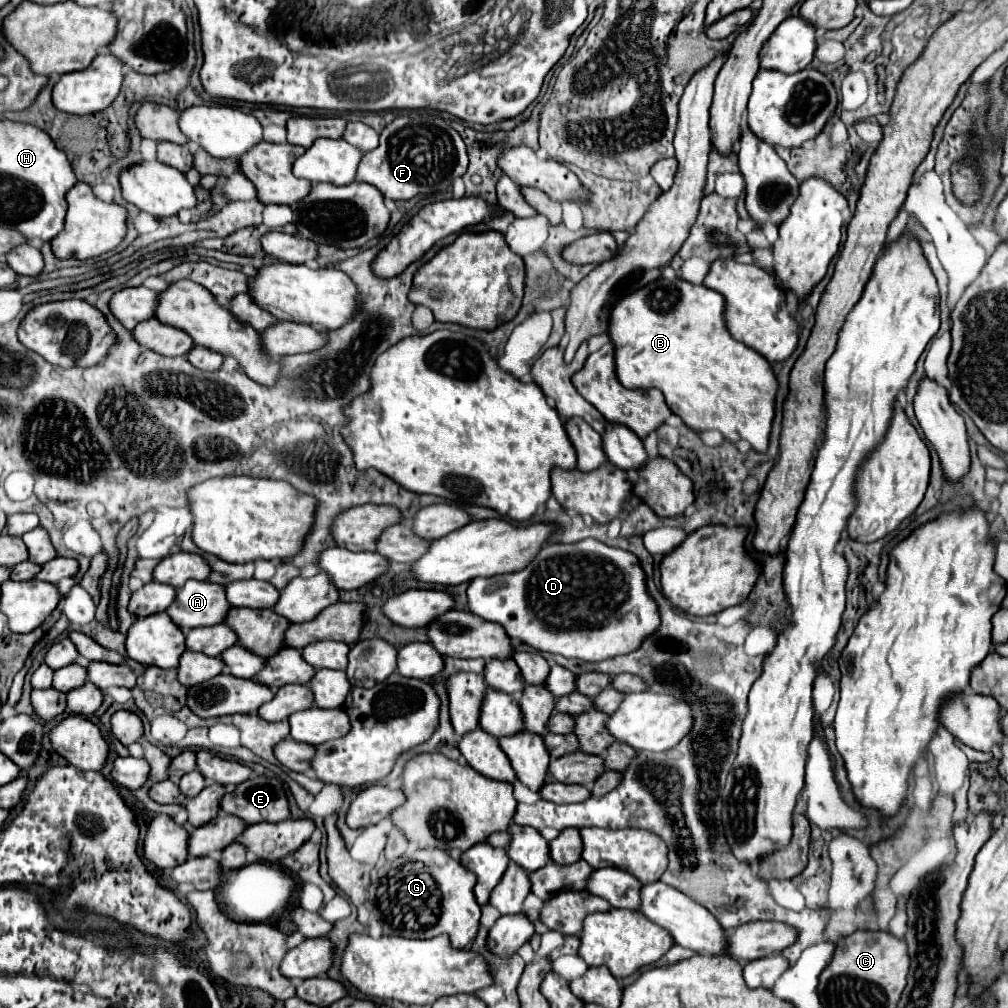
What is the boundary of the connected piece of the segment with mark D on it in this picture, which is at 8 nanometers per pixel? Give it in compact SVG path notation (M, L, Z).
M594 538L576 544L548 544L526 568L504 576L476 578L466 594L470 612L502 624L510 638L540 652L586 662L636 650L642 638L660 624L638 558Z

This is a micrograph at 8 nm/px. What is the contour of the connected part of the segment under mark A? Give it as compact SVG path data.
M188 580L176 590L176 598L168 606L166 614L182 632L188 632L190 628L198 626L220 624L224 610L230 610L224 586Z

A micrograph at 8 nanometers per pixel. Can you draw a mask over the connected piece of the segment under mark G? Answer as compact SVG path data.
M420 850L416 854L398 858L372 874L370 890L376 892L370 896L370 908L372 914L378 918L378 922L382 924L384 934L396 934L406 938L434 938L446 932L450 936L452 948L462 950L476 938L480 926L480 906L472 894L474 884L476 884L476 876L470 870L464 870L464 866L452 860L446 852L432 850L430 858L424 862L424 850Z

